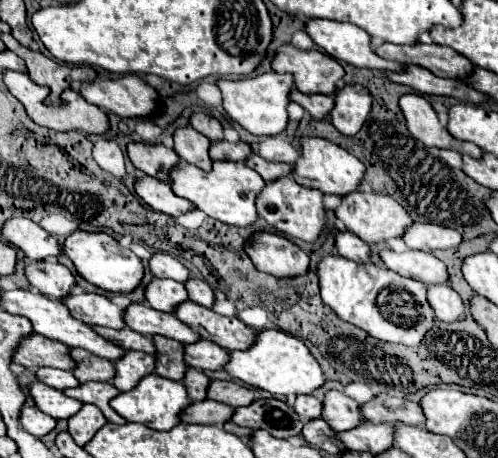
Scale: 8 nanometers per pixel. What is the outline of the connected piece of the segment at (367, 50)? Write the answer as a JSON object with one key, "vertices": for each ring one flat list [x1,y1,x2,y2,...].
{"vertices":[[310,18,304,24,304,30,318,48,322,48,336,60,370,70,396,70,396,72,402,70,398,62,388,62,380,58,372,48,370,36,354,24]]}

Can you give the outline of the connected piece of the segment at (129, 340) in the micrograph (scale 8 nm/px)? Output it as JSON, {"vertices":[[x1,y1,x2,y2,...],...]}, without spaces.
{"vertices":[[96,328,96,332,114,342,116,346,122,346,126,350,142,350,146,354,154,354,156,352,156,346,152,344,152,338,144,336,144,334,138,334,130,328,122,328,122,330,112,330,112,328]]}

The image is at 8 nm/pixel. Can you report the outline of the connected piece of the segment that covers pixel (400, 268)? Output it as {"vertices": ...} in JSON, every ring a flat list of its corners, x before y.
{"vertices":[[382,250,380,260,390,270,408,276,412,280,420,280,424,284,444,284,448,280,448,272,444,262,434,258,430,252,422,250,406,250,406,252,392,252]]}

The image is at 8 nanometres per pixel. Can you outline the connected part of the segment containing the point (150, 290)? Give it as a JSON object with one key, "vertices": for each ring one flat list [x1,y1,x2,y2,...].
{"vertices":[[154,278,146,286,146,300,152,308,172,314,176,310,176,306,180,306,182,302,188,300,188,292,186,292,186,286,176,280]]}

